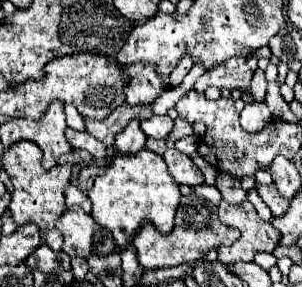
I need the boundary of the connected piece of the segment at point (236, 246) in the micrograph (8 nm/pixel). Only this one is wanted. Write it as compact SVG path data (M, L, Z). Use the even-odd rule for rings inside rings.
M222 200L218 204L218 218L222 224L232 226L240 232L240 238L232 246L218 248L218 258L224 264L250 262L256 252L274 252L274 248L278 246L276 240L280 232L276 232L270 222L264 222L250 202L230 206Z

